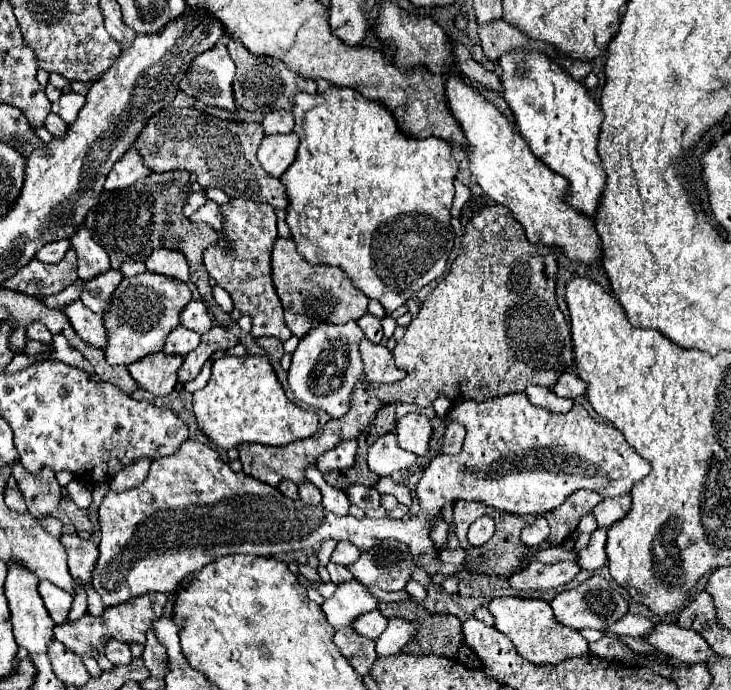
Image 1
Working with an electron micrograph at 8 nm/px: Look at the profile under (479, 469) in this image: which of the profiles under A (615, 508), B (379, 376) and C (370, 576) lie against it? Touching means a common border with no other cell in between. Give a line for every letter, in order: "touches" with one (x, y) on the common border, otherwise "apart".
A: touches (616, 496)
B: apart
C: touches (396, 541)

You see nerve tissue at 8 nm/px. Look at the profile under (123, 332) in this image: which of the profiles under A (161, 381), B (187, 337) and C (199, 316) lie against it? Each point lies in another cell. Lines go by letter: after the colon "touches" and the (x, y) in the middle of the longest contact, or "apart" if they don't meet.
A: touches (145, 357)
B: touches (167, 336)
C: touches (181, 311)

